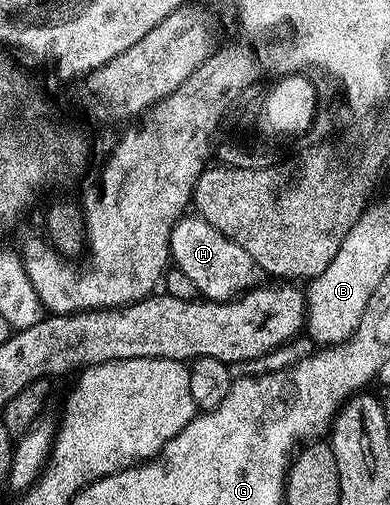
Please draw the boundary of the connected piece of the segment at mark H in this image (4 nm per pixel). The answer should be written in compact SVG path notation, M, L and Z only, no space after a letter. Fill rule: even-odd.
M182 217L173 226L173 232L169 238L169 253L175 267L181 270L189 278L188 286L197 290L198 296L215 303L228 303L230 299L236 299L238 295L252 291L258 286L263 272L260 267L251 261L251 255L223 233L200 217Z

